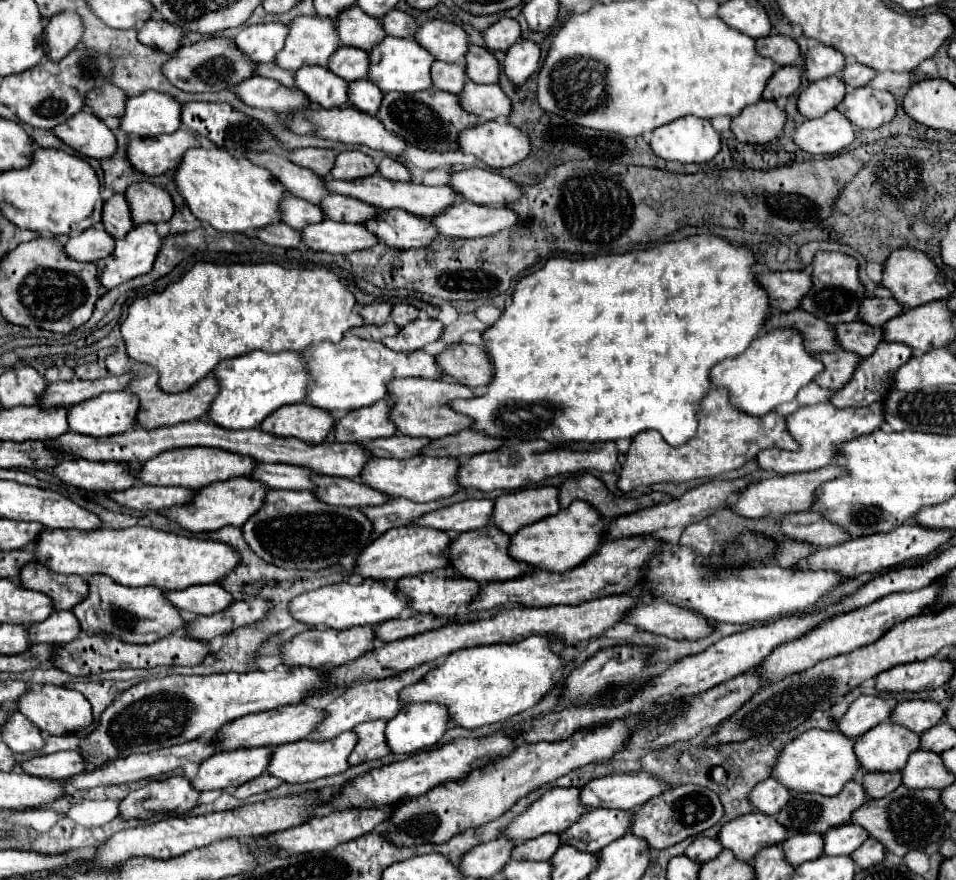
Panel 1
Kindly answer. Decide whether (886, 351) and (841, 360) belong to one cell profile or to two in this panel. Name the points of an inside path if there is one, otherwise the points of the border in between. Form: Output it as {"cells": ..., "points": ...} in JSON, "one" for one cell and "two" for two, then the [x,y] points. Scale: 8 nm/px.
{"cells":"two","points":[[829,392],[840,390],[853,377],[853,374],[855,373],[855,370],[857,369],[859,362],[861,361],[861,357]]}

